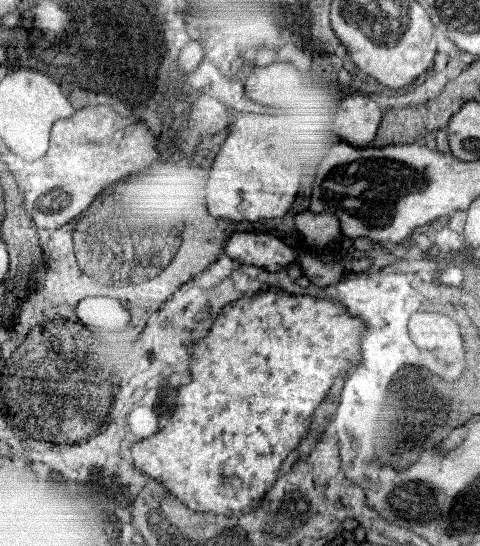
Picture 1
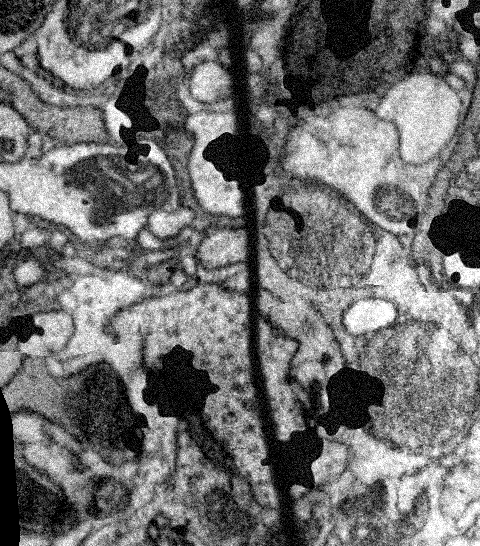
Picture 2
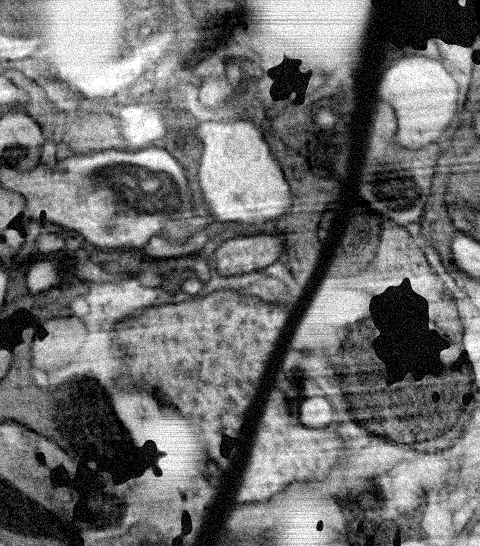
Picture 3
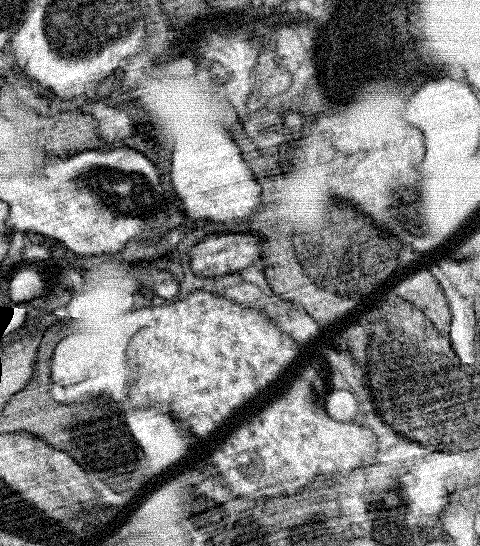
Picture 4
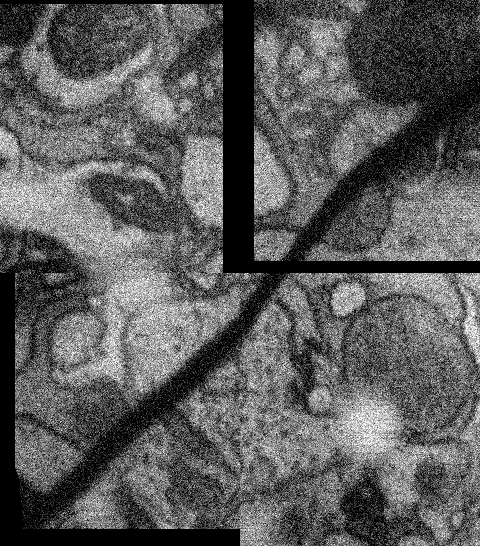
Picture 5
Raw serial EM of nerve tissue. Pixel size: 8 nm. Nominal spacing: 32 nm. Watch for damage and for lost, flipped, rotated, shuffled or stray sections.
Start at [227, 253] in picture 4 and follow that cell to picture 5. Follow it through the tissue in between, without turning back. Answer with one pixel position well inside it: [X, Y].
[266, 248]

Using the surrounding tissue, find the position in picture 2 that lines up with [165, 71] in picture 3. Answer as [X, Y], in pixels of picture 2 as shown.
[154, 62]

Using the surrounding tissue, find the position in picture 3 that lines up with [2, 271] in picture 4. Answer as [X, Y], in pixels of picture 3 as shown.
[19, 263]

